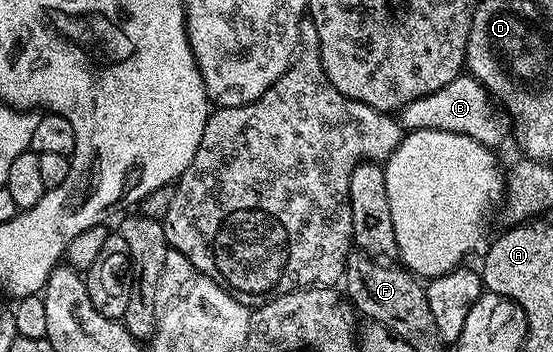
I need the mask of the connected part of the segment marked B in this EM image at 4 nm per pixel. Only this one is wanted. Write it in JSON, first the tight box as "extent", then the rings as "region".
{"extent":[396,76,512,148],"region":[[[459,76],[444,84],[444,88],[436,88],[436,92],[404,104],[402,109],[397,111],[396,117],[403,131],[406,132],[411,130],[456,132],[472,136],[472,140],[485,146],[498,148],[506,137],[511,137],[512,122],[505,113],[494,114],[493,108],[495,109],[490,93],[475,78]]]}

